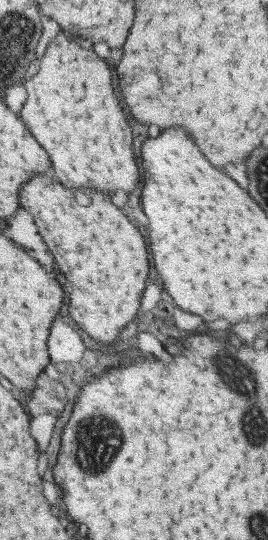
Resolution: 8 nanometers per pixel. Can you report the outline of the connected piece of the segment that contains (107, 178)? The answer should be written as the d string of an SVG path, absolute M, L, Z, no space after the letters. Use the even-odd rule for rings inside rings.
M61 33L41 57L41 69L25 83L27 103L21 119L49 153L63 187L89 187L105 193L125 189L131 193L141 179L133 155L131 125L119 107L111 81L103 59Z

